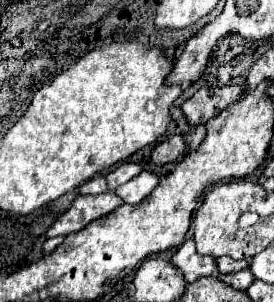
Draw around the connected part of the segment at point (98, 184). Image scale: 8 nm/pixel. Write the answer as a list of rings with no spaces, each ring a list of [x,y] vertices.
[[[93,178],[79,188],[79,194],[103,194],[103,192],[107,192],[105,178]]]

